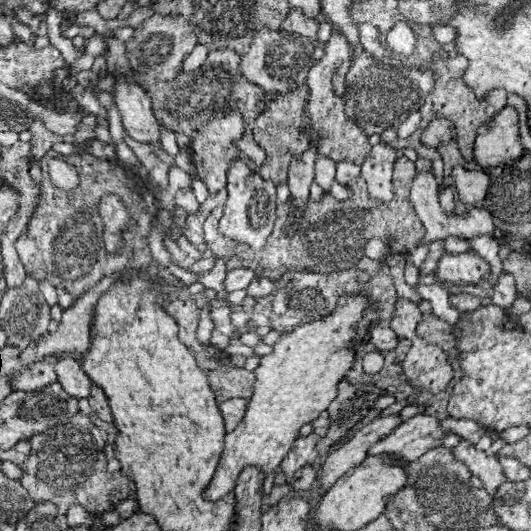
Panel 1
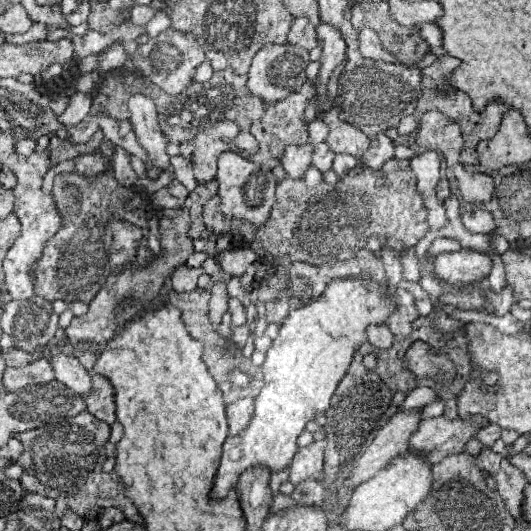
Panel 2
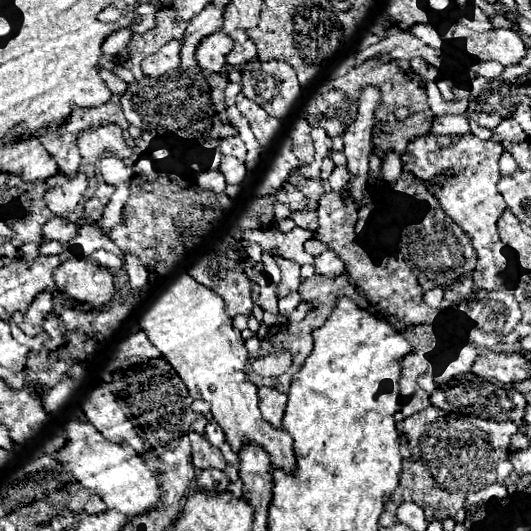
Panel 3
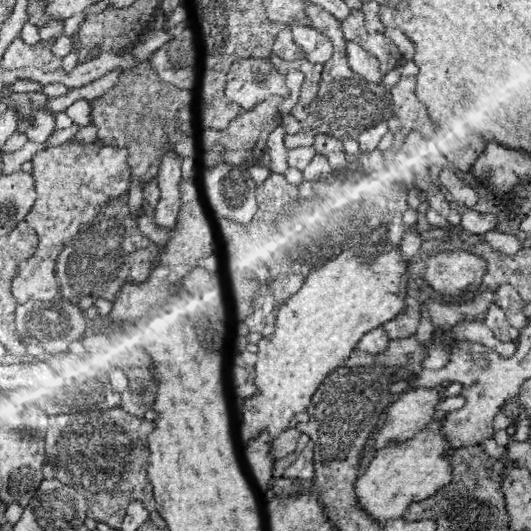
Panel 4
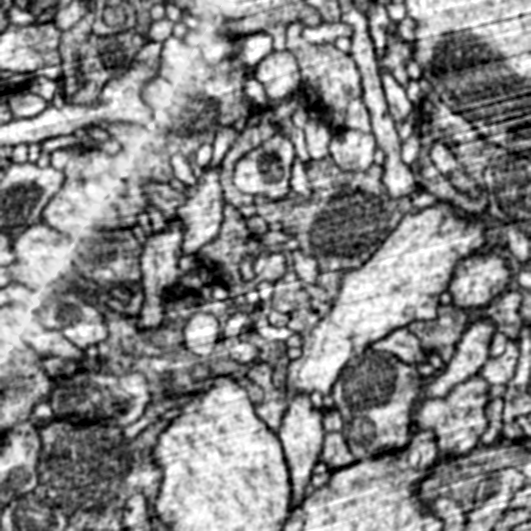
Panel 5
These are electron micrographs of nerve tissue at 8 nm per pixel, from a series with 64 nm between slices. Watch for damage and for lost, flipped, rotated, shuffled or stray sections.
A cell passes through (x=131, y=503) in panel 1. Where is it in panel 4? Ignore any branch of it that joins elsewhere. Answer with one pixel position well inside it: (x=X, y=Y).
(x=138, y=515)

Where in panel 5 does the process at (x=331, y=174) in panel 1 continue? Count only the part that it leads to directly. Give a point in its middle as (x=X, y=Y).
(x=317, y=134)

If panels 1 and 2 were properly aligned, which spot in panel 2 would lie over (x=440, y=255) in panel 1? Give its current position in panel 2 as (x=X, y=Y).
(x=439, y=250)

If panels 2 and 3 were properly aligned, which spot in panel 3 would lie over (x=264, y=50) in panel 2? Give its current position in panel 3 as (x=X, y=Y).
(x=285, y=64)

